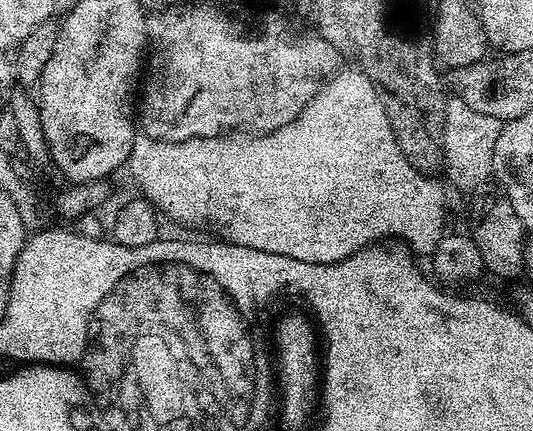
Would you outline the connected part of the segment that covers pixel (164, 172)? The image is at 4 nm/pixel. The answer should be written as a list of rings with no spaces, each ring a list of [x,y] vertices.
[[[337,72],[316,94],[314,104],[307,111],[300,114],[289,125],[283,125],[281,129],[275,129],[272,133],[263,135],[221,135],[218,137],[195,137],[182,143],[168,143],[167,141],[151,141],[143,135],[137,136],[132,143],[132,150],[126,162],[126,169],[132,172],[139,191],[155,206],[161,214],[173,217],[176,221],[185,221],[188,225],[209,225],[217,229],[219,236],[225,242],[250,247],[258,251],[266,251],[274,255],[286,255],[290,259],[298,259],[302,263],[314,263],[315,265],[332,265],[335,261],[346,259],[354,255],[360,249],[368,245],[375,245],[385,239],[401,237],[403,244],[413,254],[435,253],[438,243],[446,235],[444,229],[444,193],[440,185],[427,173],[419,173],[412,164],[402,155],[402,151],[396,142],[396,136],[392,134],[392,128],[388,122],[388,116],[384,105],[380,101],[380,94],[372,80],[363,73]]]

